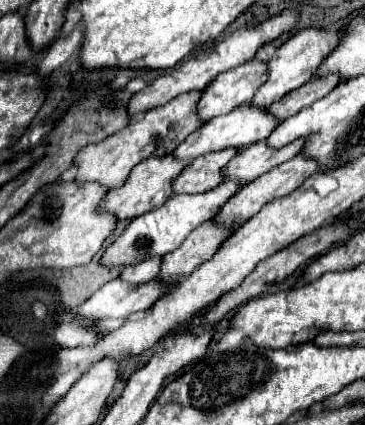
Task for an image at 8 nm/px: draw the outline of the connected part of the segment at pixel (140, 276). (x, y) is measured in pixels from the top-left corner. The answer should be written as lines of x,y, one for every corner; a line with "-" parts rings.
149,257
145,261
137,263
137,265
125,267
125,271
119,277
129,281
129,283
145,283
145,281
149,281
149,279
159,275
161,261
163,261
163,257

